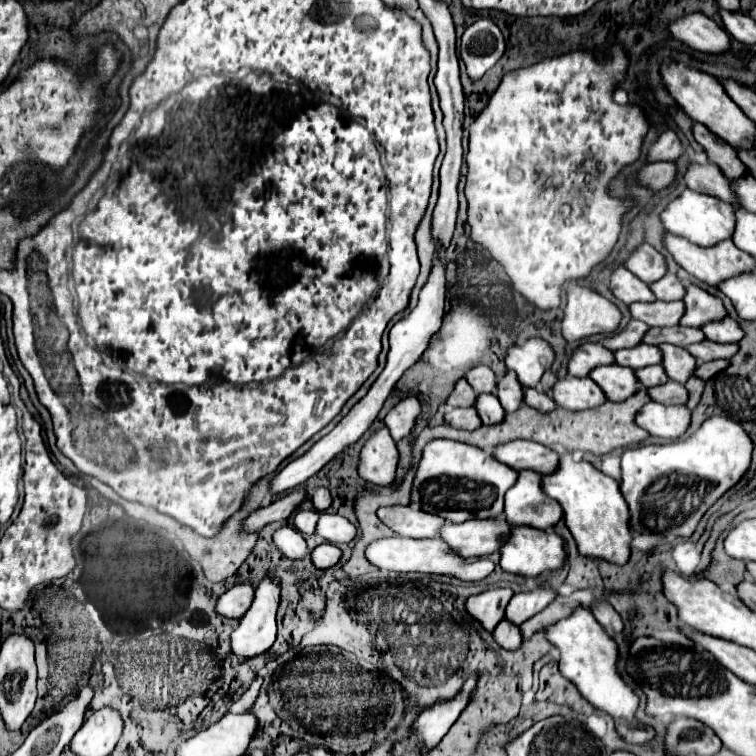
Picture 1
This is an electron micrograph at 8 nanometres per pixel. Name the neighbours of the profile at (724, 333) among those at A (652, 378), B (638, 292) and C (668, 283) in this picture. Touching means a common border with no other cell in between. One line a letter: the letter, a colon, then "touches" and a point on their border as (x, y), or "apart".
A: apart
B: apart
C: apart

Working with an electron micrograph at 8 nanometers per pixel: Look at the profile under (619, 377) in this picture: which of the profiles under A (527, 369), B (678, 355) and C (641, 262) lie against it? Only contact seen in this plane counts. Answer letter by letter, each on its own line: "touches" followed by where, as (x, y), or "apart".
A: apart
B: apart
C: apart

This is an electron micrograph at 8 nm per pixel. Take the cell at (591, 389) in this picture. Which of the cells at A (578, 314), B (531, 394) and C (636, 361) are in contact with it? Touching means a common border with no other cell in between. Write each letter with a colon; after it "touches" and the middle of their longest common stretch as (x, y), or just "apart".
A: apart
B: touches (554, 401)
C: apart

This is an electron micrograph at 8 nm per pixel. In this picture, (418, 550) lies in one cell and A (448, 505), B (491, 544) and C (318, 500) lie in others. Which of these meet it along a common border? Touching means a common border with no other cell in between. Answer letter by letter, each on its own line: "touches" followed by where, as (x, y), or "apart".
A: apart
B: touches (457, 553)
C: apart

